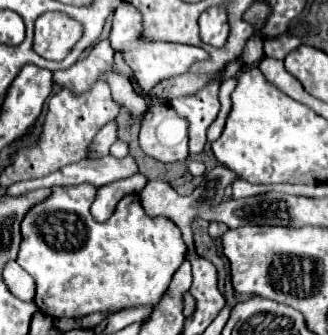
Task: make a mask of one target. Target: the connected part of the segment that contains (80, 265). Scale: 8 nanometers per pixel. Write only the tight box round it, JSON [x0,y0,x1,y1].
[17,187,187,317]

